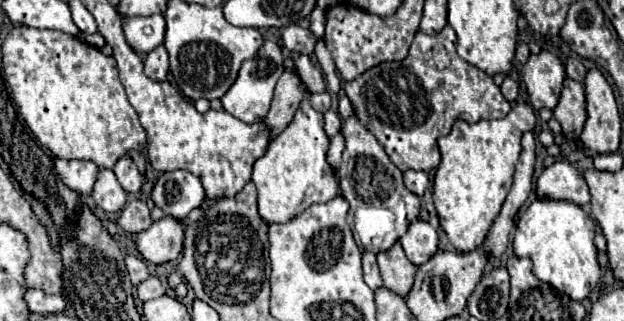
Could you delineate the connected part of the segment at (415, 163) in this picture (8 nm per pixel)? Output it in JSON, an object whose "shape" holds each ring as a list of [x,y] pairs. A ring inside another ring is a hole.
{"shape":[[[446,25],[436,35],[416,33],[408,57],[394,63],[380,63],[360,77],[346,81],[346,97],[354,107],[356,119],[382,143],[390,161],[400,169],[414,169],[414,171],[430,171],[438,167],[438,137],[452,129],[452,123],[462,119],[466,123],[476,123],[480,119],[502,119],[510,111],[510,103],[500,93],[500,87],[492,81],[492,75],[476,69],[474,65],[466,63],[456,53],[456,33],[450,25]]]}

